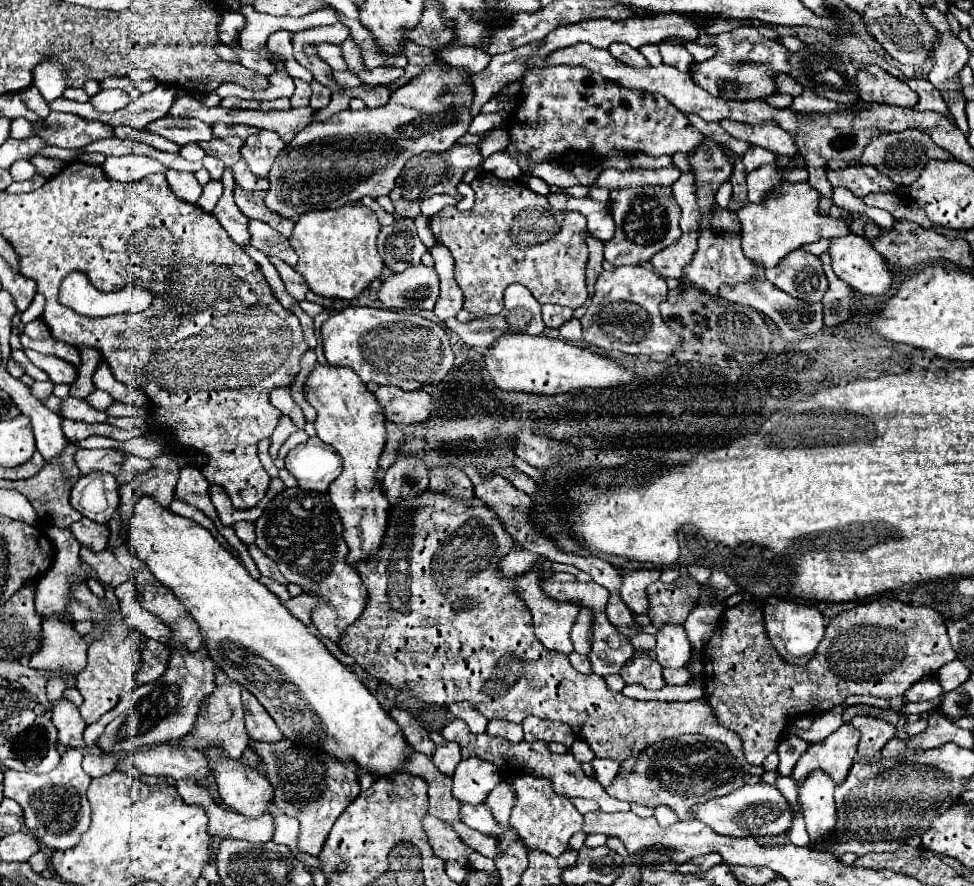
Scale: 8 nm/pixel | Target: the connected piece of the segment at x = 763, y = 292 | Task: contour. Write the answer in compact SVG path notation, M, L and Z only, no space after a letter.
M756 264L758 268L758 276L754 280L748 282L740 282L734 286L720 286L720 298L728 300L728 302L736 302L742 306L750 306L758 312L762 312L766 318L770 318L772 322L776 322L780 336L786 340L794 340L794 338L804 338L810 334L816 334L822 330L824 322L822 322L822 304L810 304L798 298L792 298L790 294L786 294L784 290L776 288L772 282L766 280L764 276L764 266Z

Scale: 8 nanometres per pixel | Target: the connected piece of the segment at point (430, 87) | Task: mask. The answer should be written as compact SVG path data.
M442 66L426 68L418 80L412 80L392 92L390 102L380 108L364 108L364 110L342 110L324 122L312 122L304 130L296 134L296 138L282 150L282 154L274 160L274 166L268 174L268 194L264 204L274 214L282 218L296 220L298 216L310 210L330 210L346 204L354 204L364 196L378 198L390 194L394 182L404 168L404 164L420 154L420 152L446 152L450 150L460 136L466 134L468 124L472 120L470 104L472 104L472 88L470 76L462 70L448 66L450 72L442 72Z

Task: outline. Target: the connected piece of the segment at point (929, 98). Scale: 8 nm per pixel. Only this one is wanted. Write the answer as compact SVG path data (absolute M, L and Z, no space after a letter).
M912 78L912 80L908 80L908 86L920 96L918 104L914 106L916 110L934 110L934 112L944 114L946 118L952 118L952 116L948 114L948 108L946 108L946 104L944 104L944 100L938 96L938 90L934 90L934 86L932 86L928 80Z

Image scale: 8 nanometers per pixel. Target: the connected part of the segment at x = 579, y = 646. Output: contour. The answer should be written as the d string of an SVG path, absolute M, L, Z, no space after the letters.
M580 610L574 626L572 626L572 644L574 650L580 654L590 652L590 628L592 628L592 612L590 610Z

